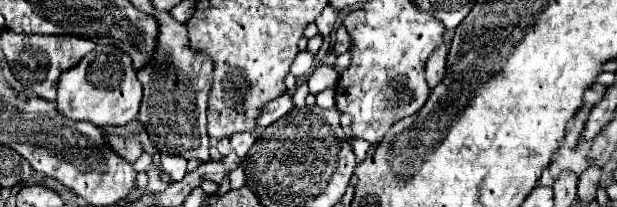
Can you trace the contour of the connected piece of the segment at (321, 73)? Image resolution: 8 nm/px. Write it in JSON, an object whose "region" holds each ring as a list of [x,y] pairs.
{"region":[[[317,65],[317,69],[307,77],[307,85],[309,85],[309,93],[317,95],[327,87],[335,87],[339,79],[339,73],[331,67],[331,65]]]}

